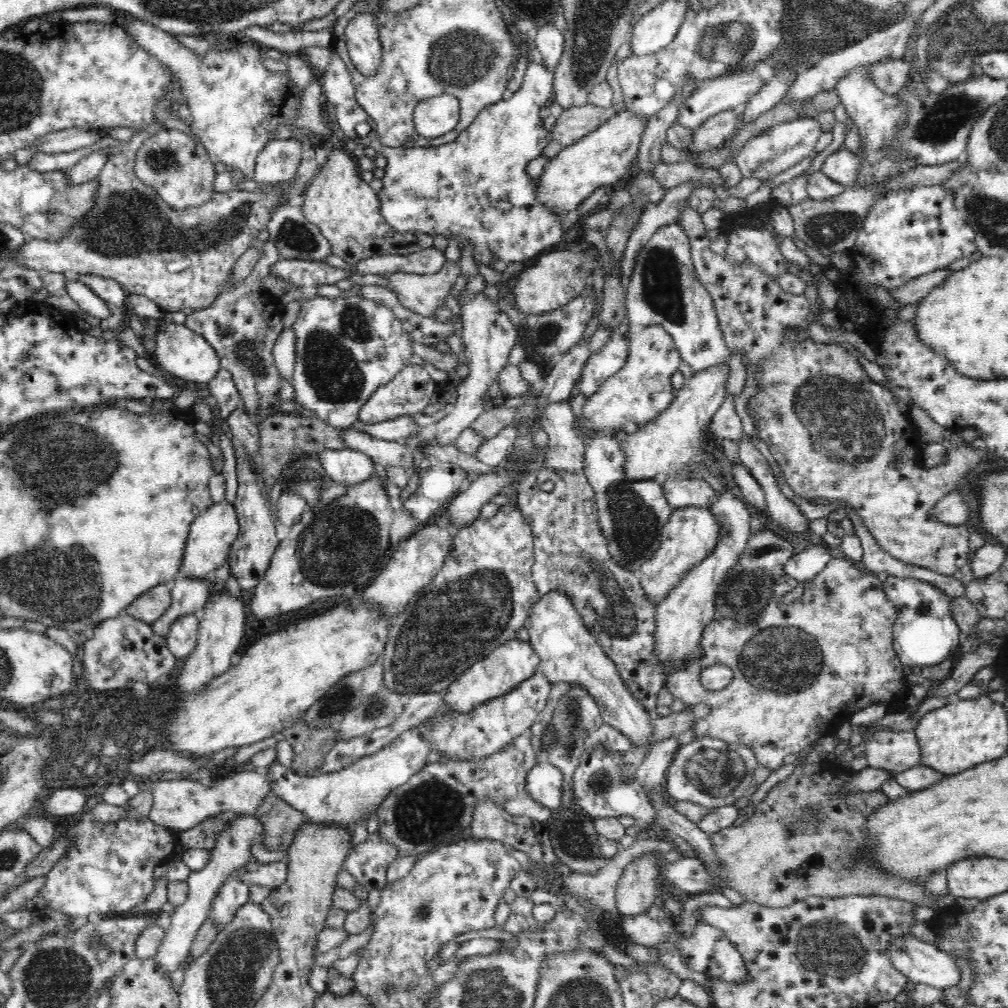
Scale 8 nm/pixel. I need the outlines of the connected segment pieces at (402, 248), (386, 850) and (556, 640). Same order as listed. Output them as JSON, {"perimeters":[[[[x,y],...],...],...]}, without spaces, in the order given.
{"perimeters":[[[[334,143],[331,147],[326,163],[318,168],[314,180],[308,184],[304,193],[305,200],[302,208],[305,217],[320,229],[322,236],[331,244],[332,253],[340,256],[350,265],[355,265],[372,256],[390,254],[408,256],[408,254],[432,248],[434,244],[434,237],[430,234],[420,231],[400,234],[386,222],[381,213],[379,195],[362,179],[358,164],[352,160],[348,152],[342,150],[342,146],[338,143]]],[[[376,832],[348,853],[343,867],[367,892],[382,891],[386,888],[388,867],[398,856],[398,849]]],[[[552,591],[547,595],[541,596],[539,601],[530,609],[526,626],[529,633],[529,642],[536,654],[540,657],[539,670],[548,678],[550,683],[567,682],[572,684],[580,684],[598,703],[602,720],[606,724],[618,729],[626,735],[631,745],[649,745],[652,736],[652,719],[646,710],[636,699],[632,693],[628,691],[628,687],[624,685],[622,677],[618,672],[615,662],[612,662],[606,656],[606,653],[600,648],[596,642],[596,638],[584,626],[582,617],[572,605],[572,599],[564,591]]]]}

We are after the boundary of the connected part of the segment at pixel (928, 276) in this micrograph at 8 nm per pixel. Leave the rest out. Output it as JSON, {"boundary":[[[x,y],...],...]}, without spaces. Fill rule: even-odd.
{"boundary":[[[946,268],[923,274],[914,280],[910,280],[908,284],[902,284],[902,288],[898,288],[894,294],[890,295],[904,305],[914,305],[920,302],[926,294],[930,294],[934,288],[944,284],[950,276],[950,272],[953,272],[953,270]]]}

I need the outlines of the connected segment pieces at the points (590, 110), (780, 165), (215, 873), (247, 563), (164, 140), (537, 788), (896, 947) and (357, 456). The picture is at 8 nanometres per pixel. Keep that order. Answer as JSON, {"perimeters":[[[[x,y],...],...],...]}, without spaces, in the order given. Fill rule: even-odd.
{"perimeters":[[[[588,103],[564,110],[557,118],[552,130],[553,139],[567,147],[582,140],[589,132],[594,132],[604,121],[616,116],[616,110],[610,107],[598,107]]],[[[798,118],[798,120],[770,126],[766,132],[750,138],[744,144],[744,148],[738,152],[734,162],[744,178],[758,178],[762,182],[761,187],[757,191],[744,199],[743,204],[748,210],[760,209],[769,202],[771,186],[768,184],[768,178],[780,172],[786,172],[788,168],[792,168],[798,162],[802,162],[804,157],[812,156],[814,154],[814,146],[816,146],[816,142],[818,142],[818,138],[822,136],[822,133],[818,118]]],[[[238,815],[235,820],[218,835],[215,848],[211,850],[209,864],[200,871],[192,871],[187,880],[189,887],[188,899],[184,904],[175,908],[171,914],[170,926],[165,930],[162,945],[158,948],[156,958],[157,964],[170,976],[174,974],[182,962],[189,961],[189,955],[197,933],[204,922],[209,918],[209,910],[212,907],[213,899],[220,891],[220,888],[227,882],[227,879],[242,866],[253,860],[250,846],[256,842],[262,843],[264,832],[262,823],[254,818],[254,815]]],[[[232,439],[236,448],[236,463],[238,463],[237,479],[239,481],[233,505],[238,513],[239,536],[231,546],[227,564],[231,568],[230,575],[237,580],[239,587],[242,590],[252,590],[258,581],[264,578],[280,540],[276,538],[276,526],[274,526],[274,519],[272,519],[272,511],[262,495],[260,482],[254,475],[253,466],[250,464],[251,457],[244,451],[244,448],[237,444],[237,440]]],[[[163,128],[154,136],[145,139],[138,149],[134,172],[176,211],[207,204],[212,199],[214,177],[217,175],[214,162],[210,160],[204,146],[175,128]]],[[[540,759],[528,772],[525,787],[536,802],[557,809],[563,795],[563,772],[546,759]]],[[[912,935],[896,938],[888,946],[892,966],[916,984],[944,990],[958,984],[960,969],[950,955]]],[[[326,450],[318,455],[328,478],[336,484],[350,486],[368,480],[375,473],[376,463],[358,451]]]]}

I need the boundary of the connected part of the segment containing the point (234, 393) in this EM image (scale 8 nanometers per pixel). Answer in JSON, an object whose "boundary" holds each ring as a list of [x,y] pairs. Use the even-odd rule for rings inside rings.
{"boundary":[[[220,368],[216,373],[216,376],[214,376],[212,380],[209,380],[207,384],[210,395],[214,397],[218,403],[222,418],[228,419],[230,414],[232,414],[236,408],[242,409],[243,412],[250,414],[248,413],[248,410],[244,409],[244,405],[242,405],[242,397],[240,397],[240,393],[238,393],[238,389],[236,389],[236,382],[233,381],[232,373],[229,370]]]}

